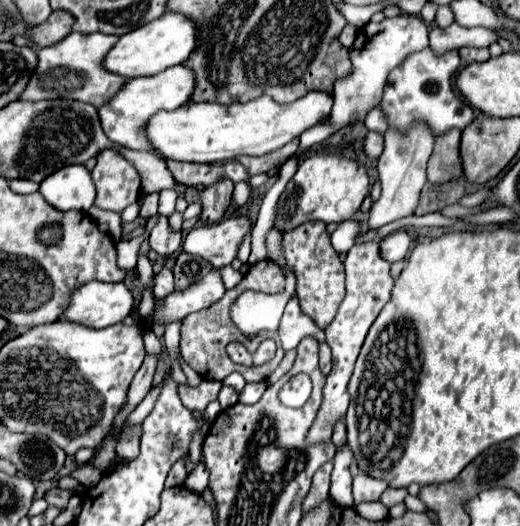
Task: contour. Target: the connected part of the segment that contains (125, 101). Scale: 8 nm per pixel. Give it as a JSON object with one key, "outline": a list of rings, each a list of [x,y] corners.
{"outline":[[[185,64],[167,68],[165,72],[159,72],[157,76],[143,76],[137,80],[129,80],[129,84],[125,84],[111,98],[109,104],[99,108],[99,118],[101,118],[107,138],[115,144],[127,146],[131,150],[149,152],[155,156],[157,152],[153,152],[153,148],[149,148],[149,140],[145,140],[145,124],[149,122],[149,116],[155,116],[161,110],[173,110],[173,108],[183,106],[191,98],[195,82],[197,78],[193,76],[191,68],[187,68]]]}

